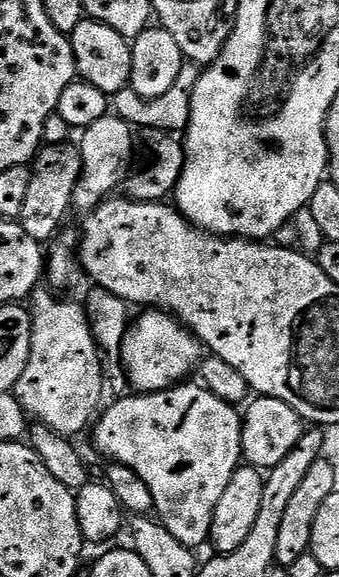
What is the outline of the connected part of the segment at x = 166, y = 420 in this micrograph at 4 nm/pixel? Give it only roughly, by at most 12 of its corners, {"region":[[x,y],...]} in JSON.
{"region":[[204,384],[121,397],[93,441],[190,550],[242,464]]}

